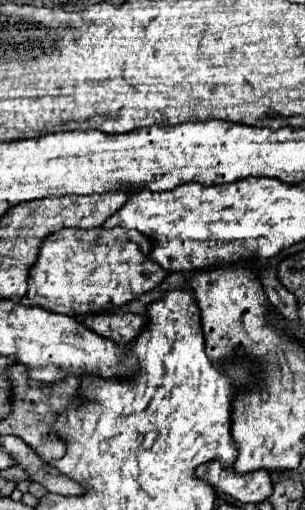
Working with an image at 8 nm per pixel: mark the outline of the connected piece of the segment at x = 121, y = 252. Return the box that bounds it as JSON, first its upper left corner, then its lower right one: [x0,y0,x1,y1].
[26,227,166,317]

